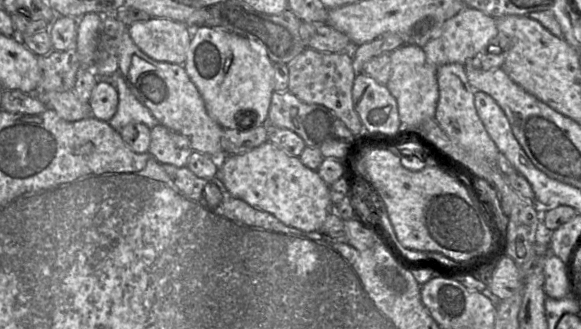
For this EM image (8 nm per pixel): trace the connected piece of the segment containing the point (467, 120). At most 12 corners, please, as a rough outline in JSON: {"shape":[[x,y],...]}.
{"shape":[[465,65],[436,69],[435,120],[449,138],[495,163]]}

